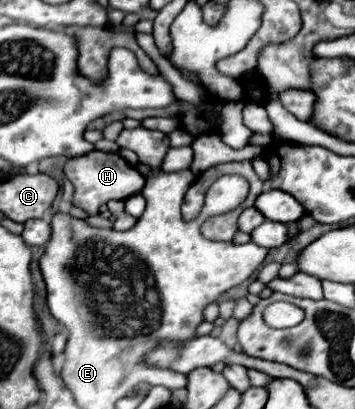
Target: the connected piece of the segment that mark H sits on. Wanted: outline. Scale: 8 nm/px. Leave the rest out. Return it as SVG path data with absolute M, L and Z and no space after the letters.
M93 150L77 158L69 158L65 164L65 176L75 186L73 204L87 210L89 214L99 214L99 206L107 204L109 200L125 200L133 194L139 194L145 182L137 168L127 164L119 154L105 154L99 150Z

